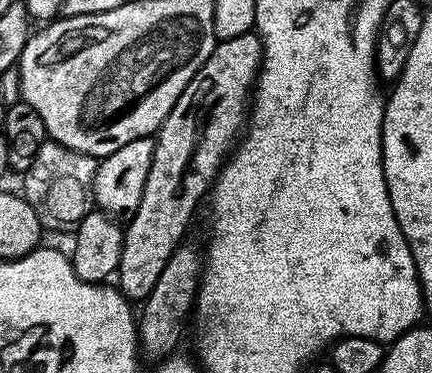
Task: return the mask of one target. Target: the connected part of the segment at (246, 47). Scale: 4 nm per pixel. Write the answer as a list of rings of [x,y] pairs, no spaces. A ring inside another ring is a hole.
[[[254,31],[241,34],[237,38],[218,41],[209,58],[193,74],[189,86],[181,90],[181,98],[169,110],[165,122],[159,127],[153,139],[153,162],[149,166],[149,178],[145,178],[145,194],[141,198],[141,206],[130,213],[123,233],[123,249],[117,269],[117,287],[128,300],[142,302],[157,286],[157,278],[161,278],[161,270],[169,262],[175,249],[184,243],[183,235],[187,232],[187,223],[199,203],[204,203],[210,193],[212,184],[223,169],[224,160],[230,157],[245,125],[249,120],[249,105],[253,100],[253,89],[259,78],[259,66],[263,62],[263,42]]]

